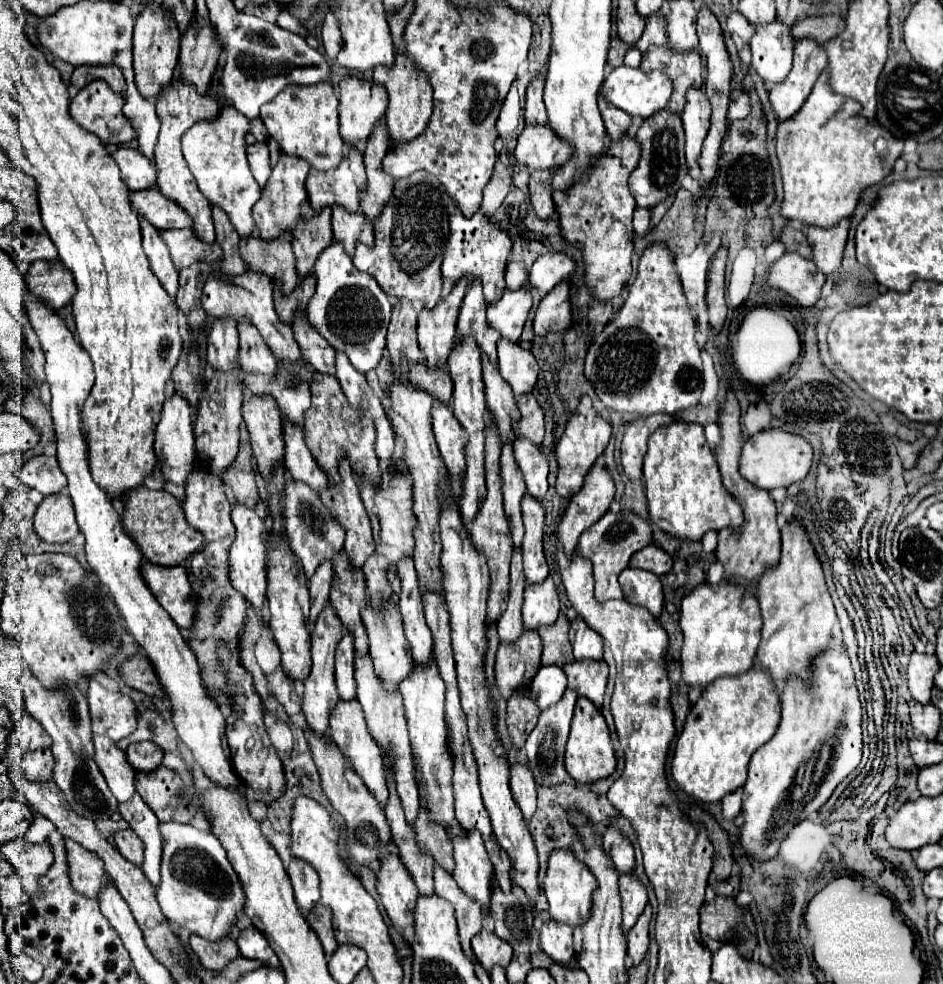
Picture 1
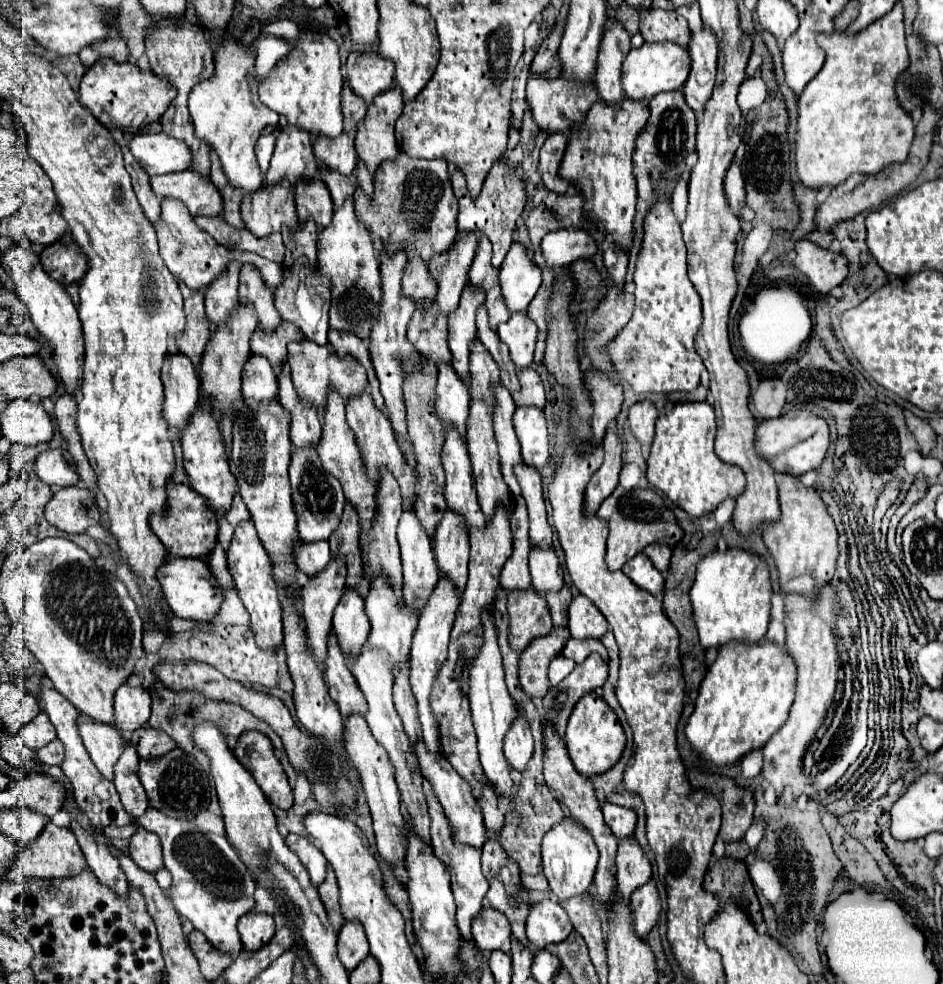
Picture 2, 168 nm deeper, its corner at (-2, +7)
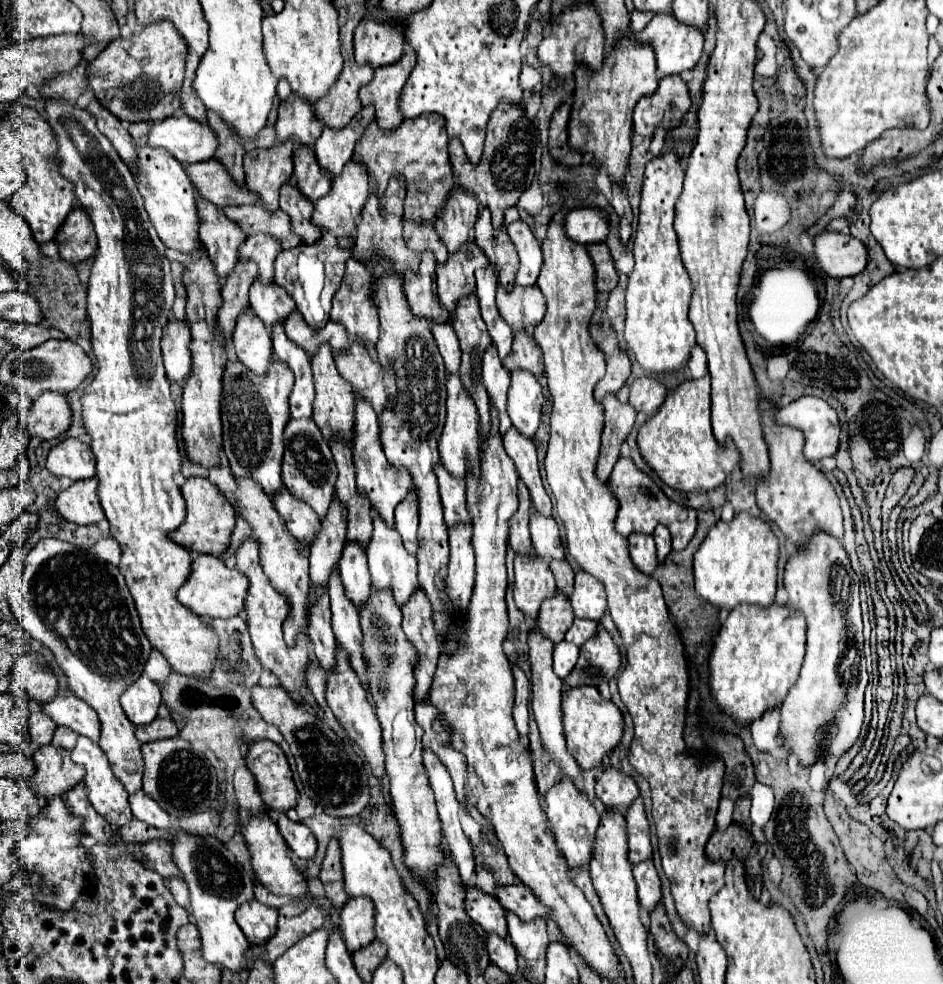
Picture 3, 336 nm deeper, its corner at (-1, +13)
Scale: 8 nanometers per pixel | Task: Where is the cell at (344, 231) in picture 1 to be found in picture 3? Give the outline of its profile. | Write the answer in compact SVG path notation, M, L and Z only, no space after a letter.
M361 108L359 116L355 116L355 120L347 124L347 128L339 128L339 132L335 132L335 128L323 128L323 134L315 142L315 154L319 164L327 168L333 176L337 176L351 160L357 140L375 118L373 110L375 108Z

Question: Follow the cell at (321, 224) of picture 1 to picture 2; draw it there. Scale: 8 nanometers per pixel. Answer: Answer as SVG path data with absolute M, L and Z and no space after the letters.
M322 180L296 182L296 212L298 222L314 220L320 228L332 224L332 198Z

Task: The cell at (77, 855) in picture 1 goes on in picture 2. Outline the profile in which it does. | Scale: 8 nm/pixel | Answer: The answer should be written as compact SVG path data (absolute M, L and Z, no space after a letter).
M48 822L44 832L36 838L36 842L32 842L26 848L20 848L16 864L14 864L12 872L6 876L6 880L22 882L24 878L74 878L76 874L80 874L86 868L88 868L86 858L80 850L72 830L60 828L60 826L54 826Z

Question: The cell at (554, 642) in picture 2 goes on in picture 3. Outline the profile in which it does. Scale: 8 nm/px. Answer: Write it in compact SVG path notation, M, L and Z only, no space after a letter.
M555 592L555 596L547 598L541 604L539 610L539 618L537 618L537 626L539 630L551 640L551 642L561 642L565 632L569 630L569 626L573 624L573 612L571 612L571 602L567 596L563 596L563 592Z

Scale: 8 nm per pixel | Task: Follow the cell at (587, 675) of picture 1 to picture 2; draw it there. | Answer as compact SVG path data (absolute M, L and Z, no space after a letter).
M570 638L562 650L562 654L566 658L572 658L576 664L584 662L584 658L588 658L592 652L598 652L604 660L608 660L608 652L600 640L574 640L574 638Z

